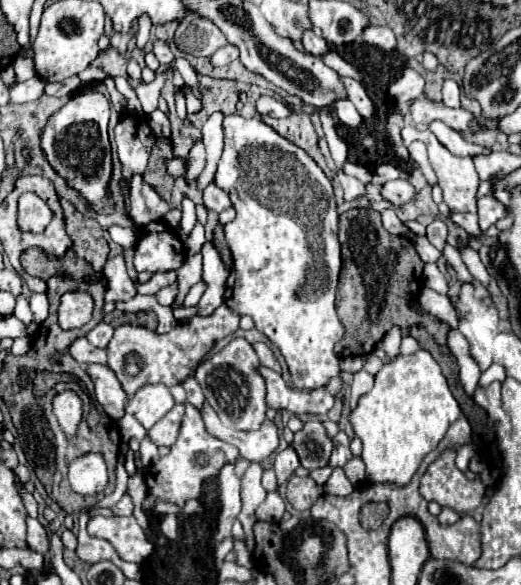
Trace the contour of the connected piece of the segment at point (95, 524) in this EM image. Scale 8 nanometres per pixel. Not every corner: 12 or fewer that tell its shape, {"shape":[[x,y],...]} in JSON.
{"shape":[[89,517],[87,533],[143,563],[153,545],[135,517]]}

